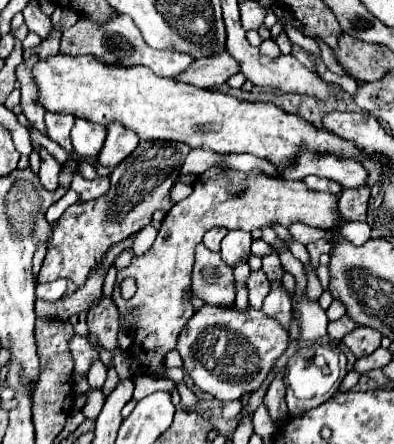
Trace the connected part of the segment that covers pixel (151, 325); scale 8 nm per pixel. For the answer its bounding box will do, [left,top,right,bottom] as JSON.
[112,167,346,377]

